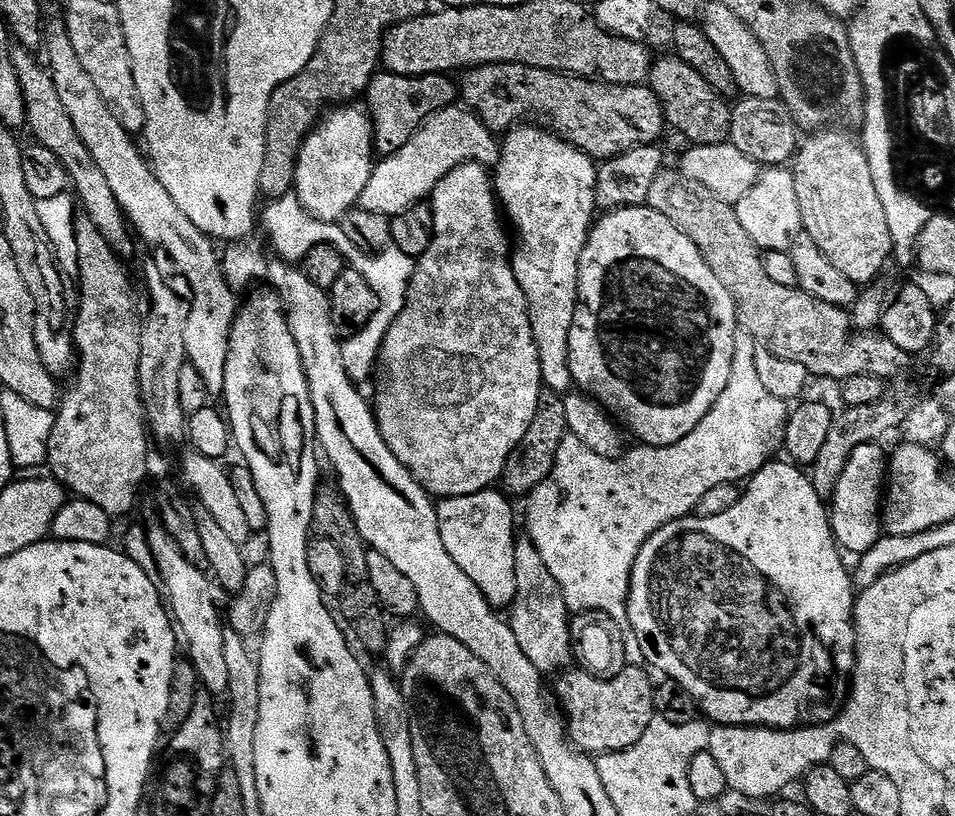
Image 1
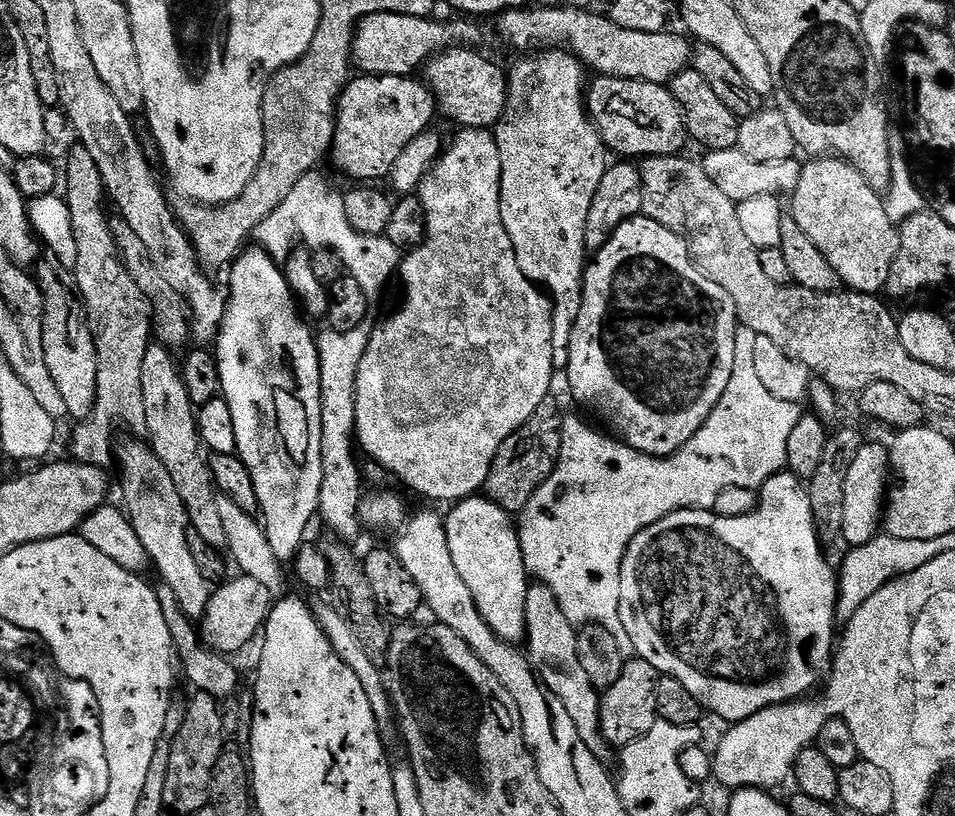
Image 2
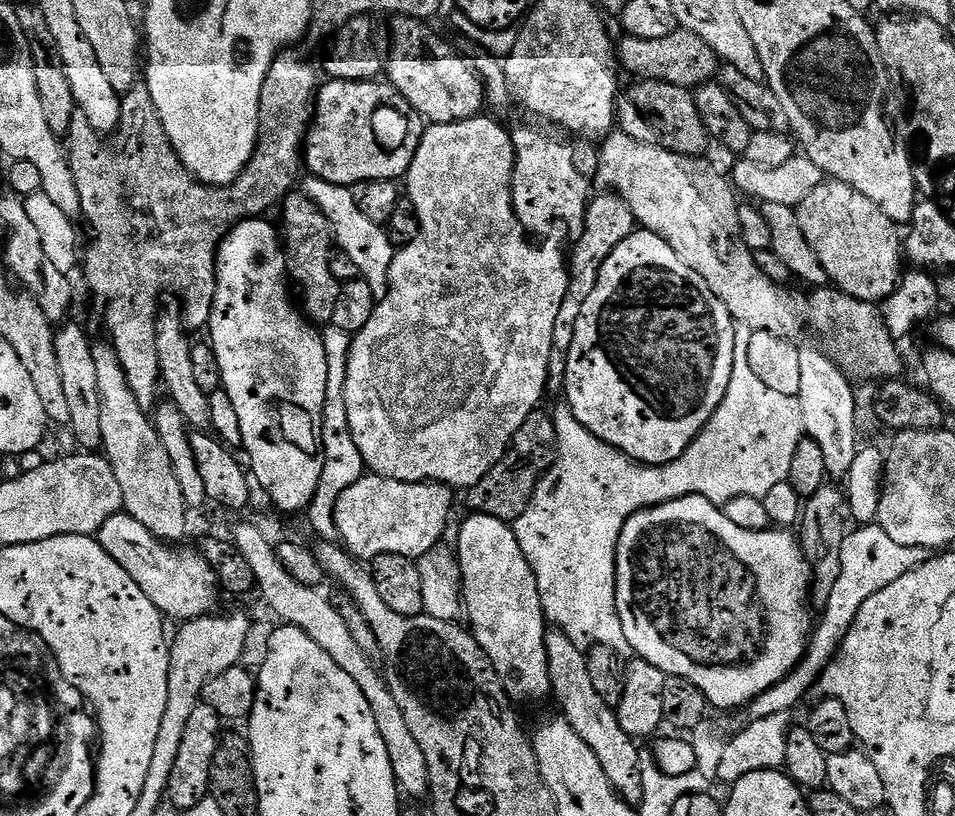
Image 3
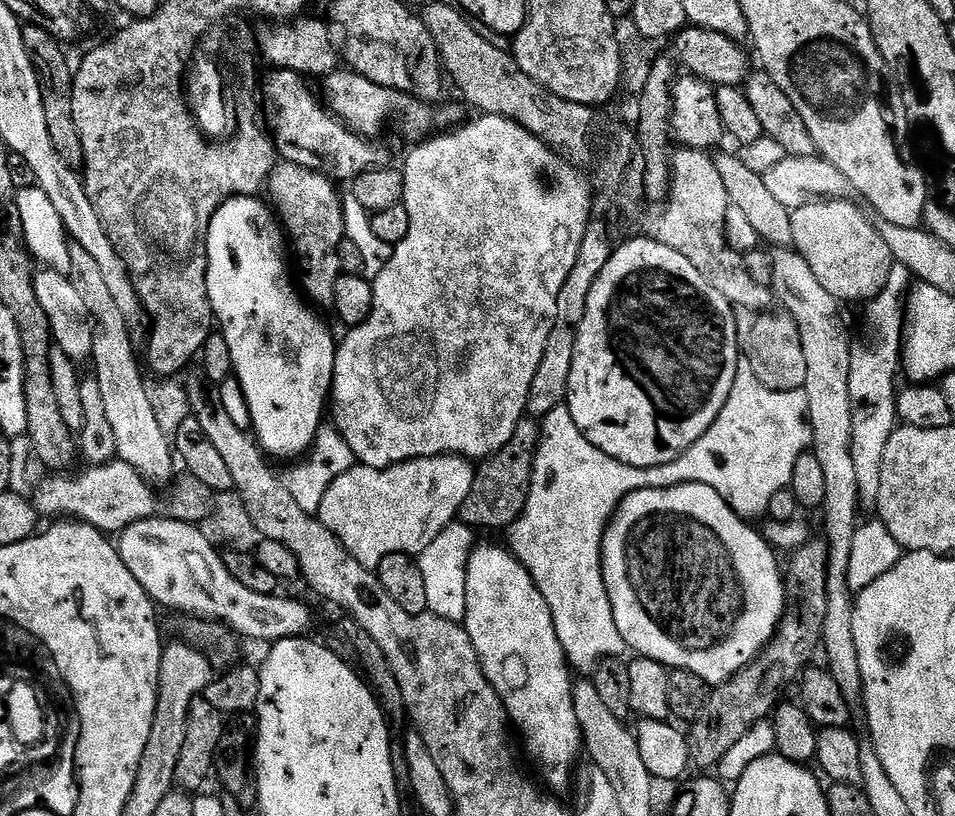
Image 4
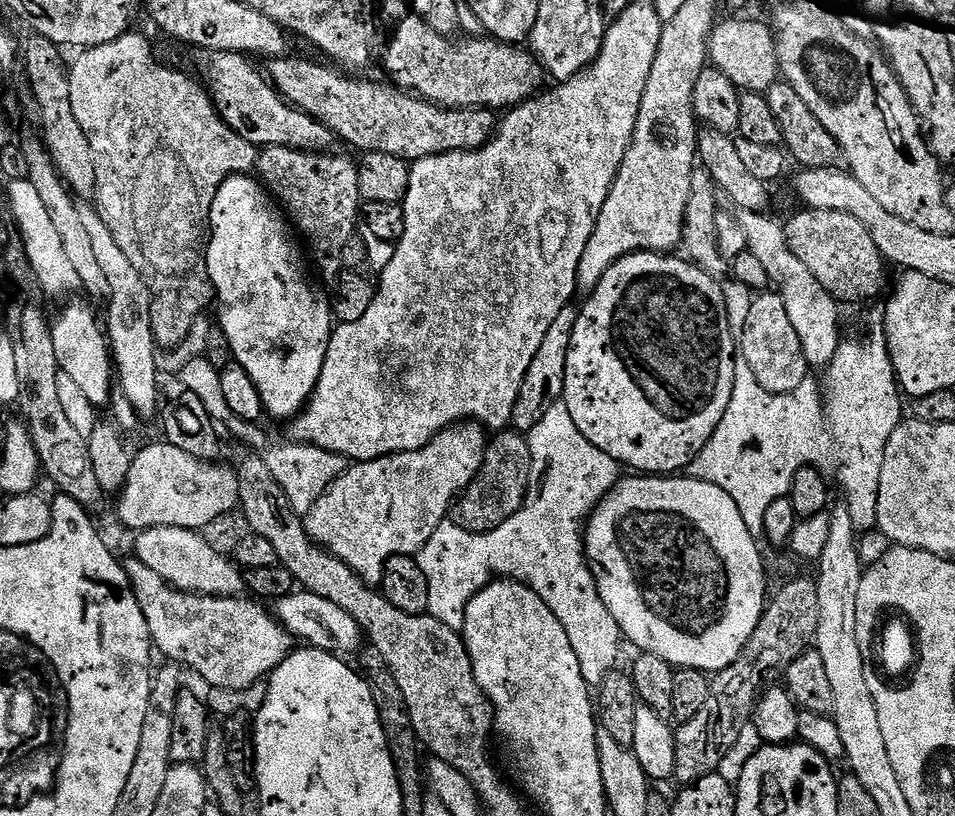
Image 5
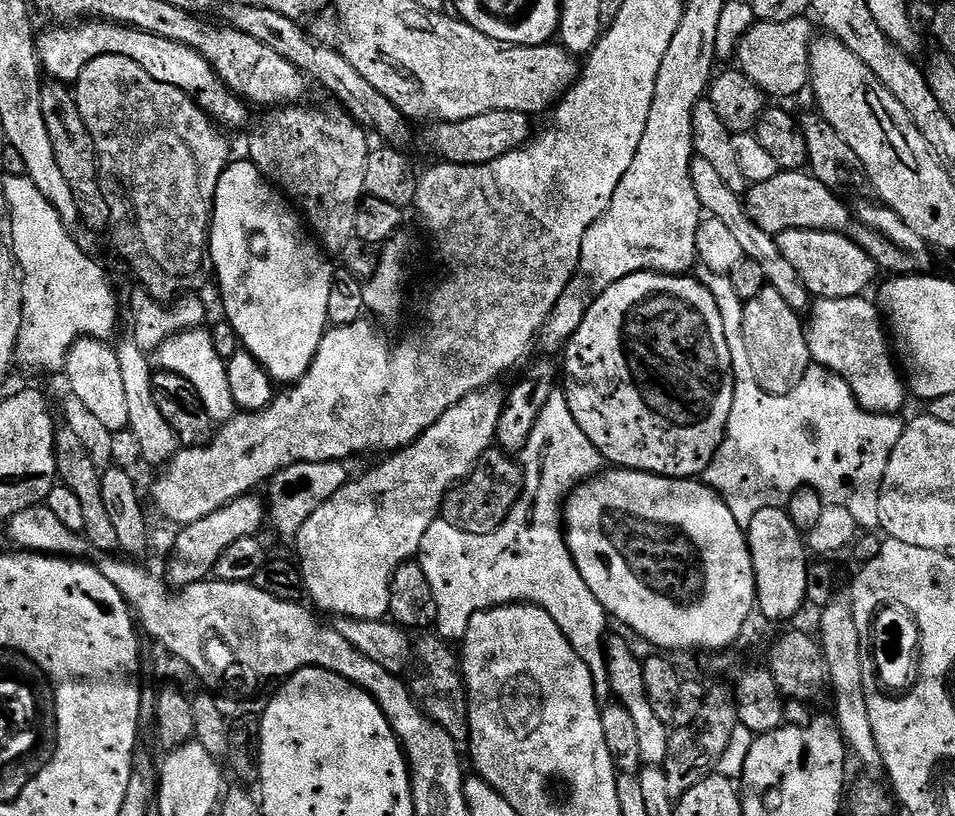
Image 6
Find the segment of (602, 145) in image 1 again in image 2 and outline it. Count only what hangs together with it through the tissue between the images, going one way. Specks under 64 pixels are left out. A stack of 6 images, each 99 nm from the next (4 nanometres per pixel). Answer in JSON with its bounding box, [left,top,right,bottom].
[422,46,689,158]

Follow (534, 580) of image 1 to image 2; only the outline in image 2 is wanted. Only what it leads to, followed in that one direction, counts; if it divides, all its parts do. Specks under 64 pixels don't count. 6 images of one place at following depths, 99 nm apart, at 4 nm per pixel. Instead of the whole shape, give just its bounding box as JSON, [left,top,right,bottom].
[526,582,610,761]

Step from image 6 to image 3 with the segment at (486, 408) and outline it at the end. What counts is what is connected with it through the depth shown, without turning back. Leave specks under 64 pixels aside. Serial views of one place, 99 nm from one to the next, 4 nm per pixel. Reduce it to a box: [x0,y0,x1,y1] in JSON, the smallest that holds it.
[336,474,453,562]

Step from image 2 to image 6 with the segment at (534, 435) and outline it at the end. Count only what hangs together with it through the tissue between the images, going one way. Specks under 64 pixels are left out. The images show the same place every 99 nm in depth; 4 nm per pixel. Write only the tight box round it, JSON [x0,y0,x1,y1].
[442,446,523,536]

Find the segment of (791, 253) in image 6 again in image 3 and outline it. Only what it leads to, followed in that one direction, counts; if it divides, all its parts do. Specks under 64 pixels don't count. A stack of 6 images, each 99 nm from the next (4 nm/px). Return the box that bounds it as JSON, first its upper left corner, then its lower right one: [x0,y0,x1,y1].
[796,178,902,305]

